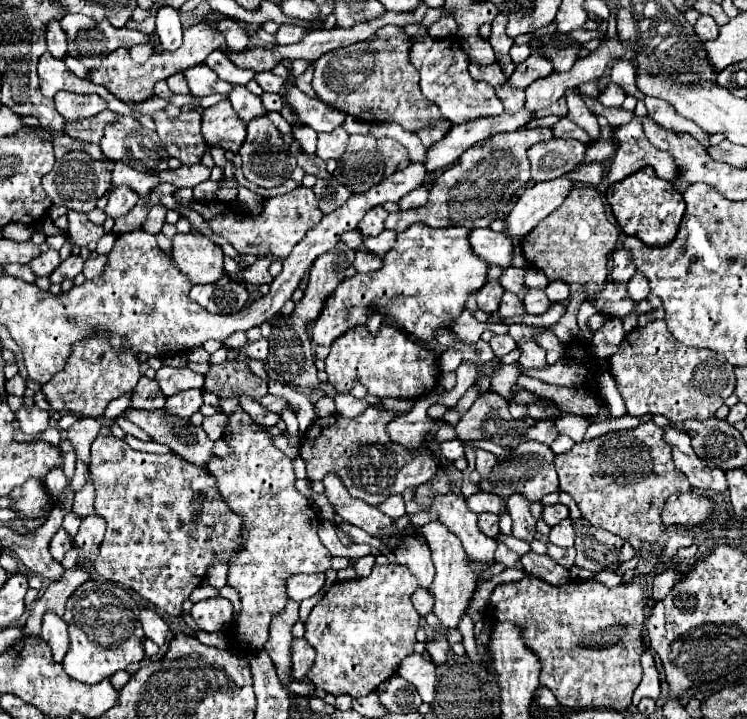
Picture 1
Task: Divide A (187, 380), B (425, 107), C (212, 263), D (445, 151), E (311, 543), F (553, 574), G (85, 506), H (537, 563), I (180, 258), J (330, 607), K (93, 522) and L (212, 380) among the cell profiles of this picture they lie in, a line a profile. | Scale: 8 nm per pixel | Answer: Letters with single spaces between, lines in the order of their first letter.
A
B
C I
D
E
F H
G
J
K
L

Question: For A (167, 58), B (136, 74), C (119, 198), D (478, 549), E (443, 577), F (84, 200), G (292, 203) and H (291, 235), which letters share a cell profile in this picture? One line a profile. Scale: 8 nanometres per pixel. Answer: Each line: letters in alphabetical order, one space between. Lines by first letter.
A B
C
D
E
F
G H

